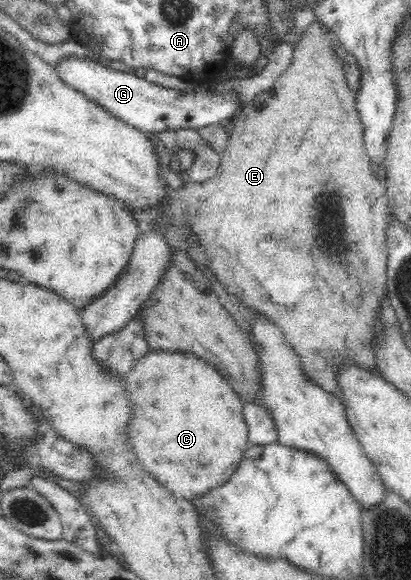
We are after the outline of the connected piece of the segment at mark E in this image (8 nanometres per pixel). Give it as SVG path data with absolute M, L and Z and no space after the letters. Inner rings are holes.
M315 17L315 21L311 21L307 27L305 27L304 31L301 31L301 35L297 37L297 41L293 45L293 53L291 63L289 63L289 67L277 78L277 81L273 84L273 87L263 92L259 97L255 98L250 104L243 105L244 108L242 112L233 119L232 125L228 128L229 133L229 142L227 145L227 149L223 153L223 157L221 157L221 164L219 167L219 171L217 174L209 181L205 181L204 183L196 183L191 182L189 184L185 184L181 189L181 193L179 193L179 197L177 197L177 190L169 191L166 195L169 195L169 199L167 199L167 204L165 205L165 209L163 209L163 219L162 219L162 229L164 229L164 240L167 243L167 246L172 250L183 250L185 251L185 245L187 245L187 238L189 235L197 235L199 238L199 243L205 247L206 254L209 257L210 266L213 268L213 273L215 277L219 280L219 283L222 283L227 288L229 295L235 295L235 299L241 303L241 305L250 311L256 311L256 313L260 313L260 315L266 315L269 319L273 320L277 327L282 329L284 333L285 339L287 343L293 348L293 351L299 356L299 359L302 363L302 370L309 379L312 379L315 383L319 384L319 387L322 387L325 391L336 395L338 398L341 397L341 390L339 390L339 386L337 385L337 380L335 380L335 369L338 369L337 359L344 359L346 362L351 362L354 365L359 367L367 367L370 371L376 371L377 366L375 366L375 356L373 356L373 339L375 339L375 335L377 335L377 311L379 311L379 303L381 303L381 299L386 297L386 255L387 250L385 247L385 227L388 225L388 217L390 215L390 200L386 191L386 187L381 185L379 181L376 179L374 175L374 171L372 170L372 166L370 165L370 159L368 158L368 154L365 149L364 142L364 124L360 120L360 115L358 109L356 108L356 92L354 92L349 86L345 75L344 70L344 61L337 55L336 49L334 49L334 43L337 42L334 33L332 33L331 29L328 29L326 25L323 25L320 20Z

